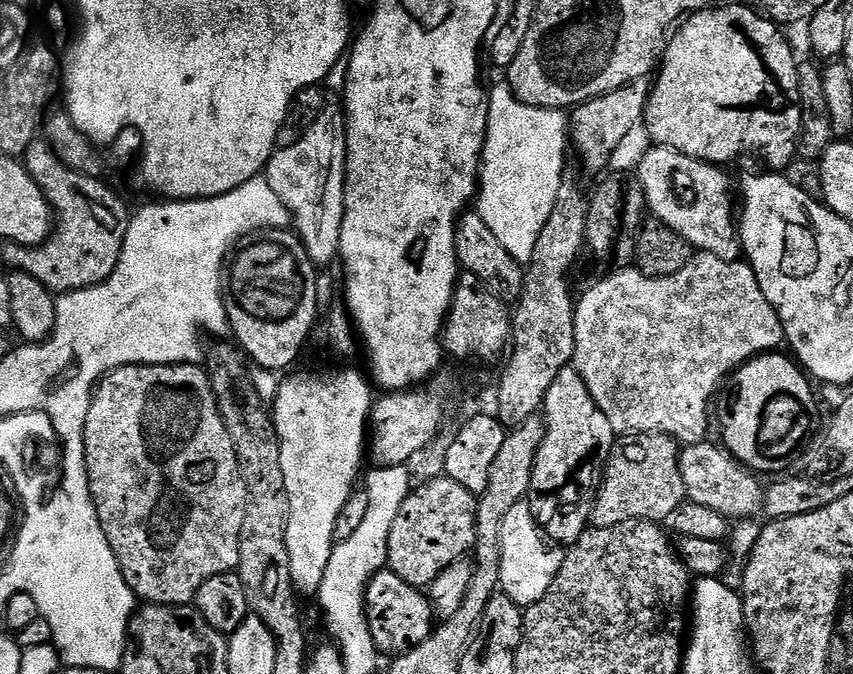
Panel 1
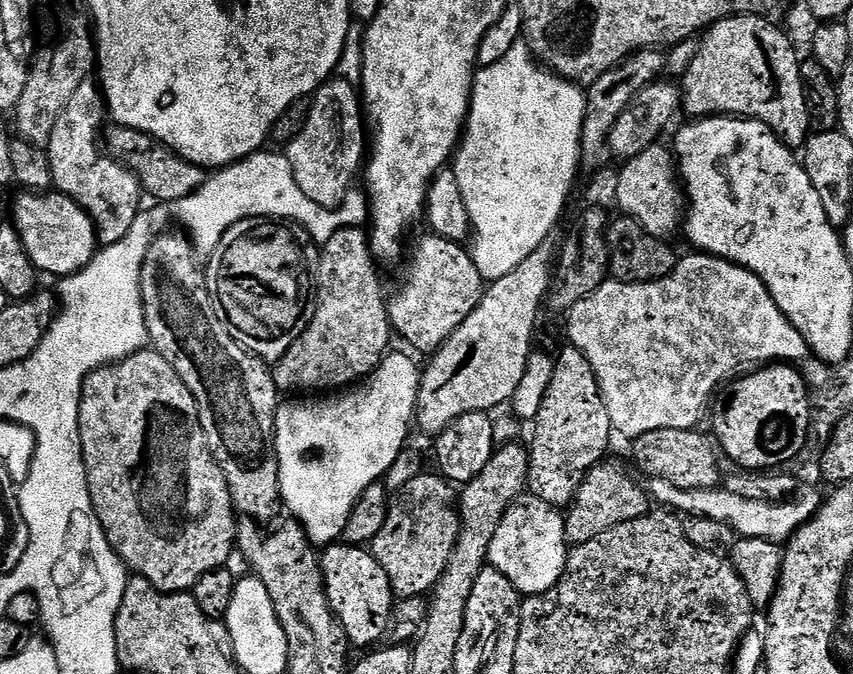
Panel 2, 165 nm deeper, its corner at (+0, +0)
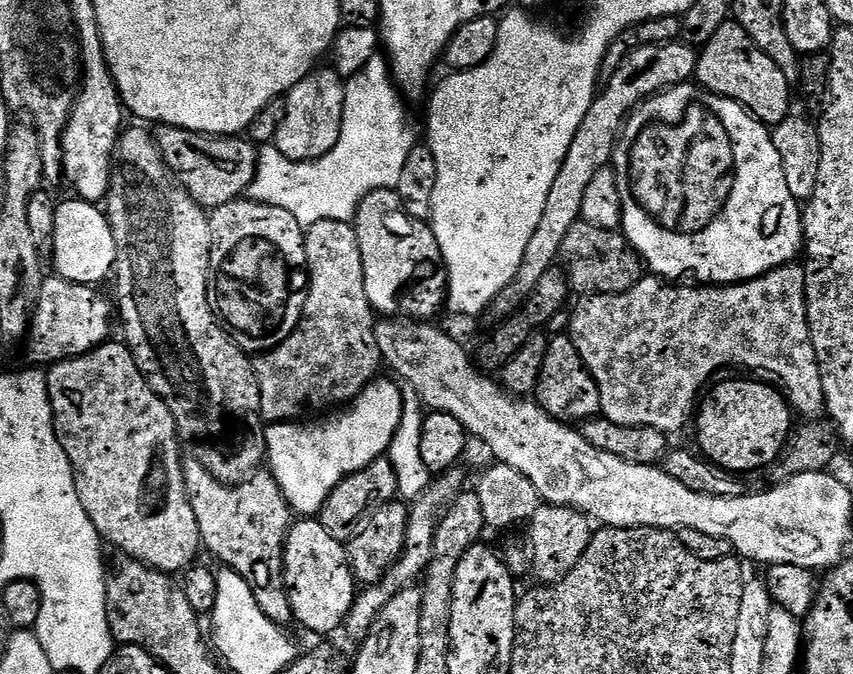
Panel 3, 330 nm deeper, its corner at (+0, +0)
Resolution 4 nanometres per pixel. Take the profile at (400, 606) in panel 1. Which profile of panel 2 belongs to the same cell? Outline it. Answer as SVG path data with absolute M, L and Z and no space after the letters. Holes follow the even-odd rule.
M344 542L331 543L323 549L322 555L320 556L320 571L324 573L324 593L328 595L328 604L331 606L333 614L338 617L340 625L343 626L344 632L348 636L349 641L351 641L355 647L357 644L358 647L365 647L364 649L367 649L369 646L372 646L367 646L367 644L372 644L375 640L382 639L384 631L387 630L388 624L390 625L390 621L393 619L394 593L392 590L392 583L386 574L386 570L382 570L382 566L378 563L378 561L376 561L376 558L372 555L371 551L364 546L349 546Z

